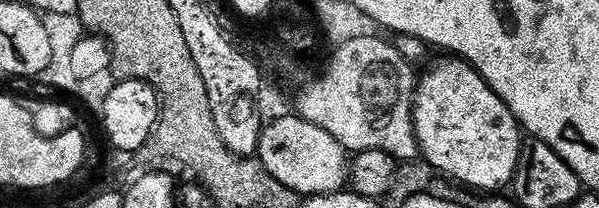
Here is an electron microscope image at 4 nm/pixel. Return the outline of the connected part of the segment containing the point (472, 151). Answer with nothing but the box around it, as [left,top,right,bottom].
[412,55,522,191]

